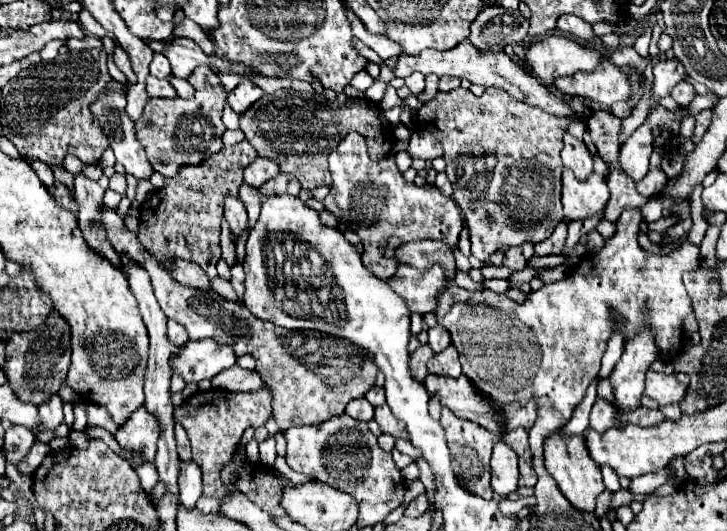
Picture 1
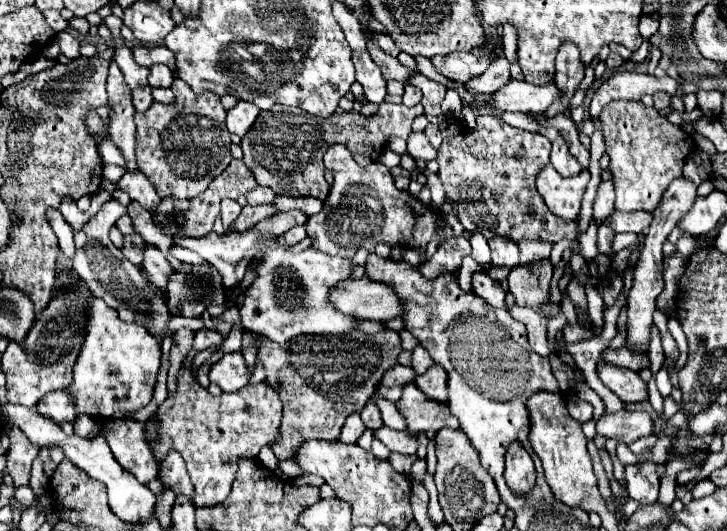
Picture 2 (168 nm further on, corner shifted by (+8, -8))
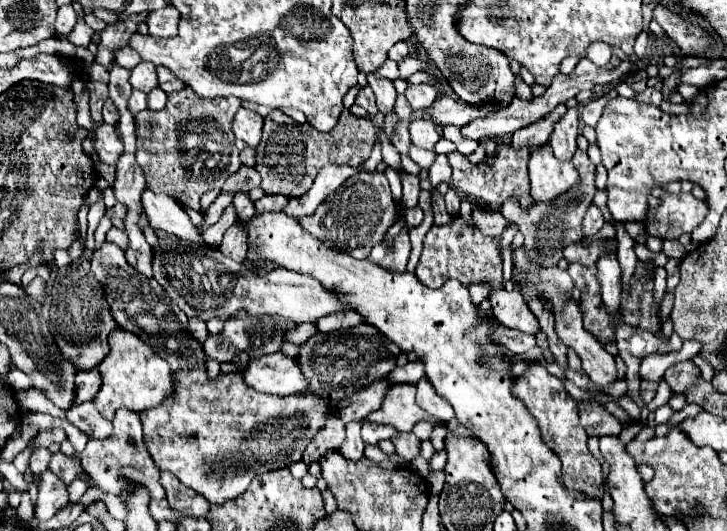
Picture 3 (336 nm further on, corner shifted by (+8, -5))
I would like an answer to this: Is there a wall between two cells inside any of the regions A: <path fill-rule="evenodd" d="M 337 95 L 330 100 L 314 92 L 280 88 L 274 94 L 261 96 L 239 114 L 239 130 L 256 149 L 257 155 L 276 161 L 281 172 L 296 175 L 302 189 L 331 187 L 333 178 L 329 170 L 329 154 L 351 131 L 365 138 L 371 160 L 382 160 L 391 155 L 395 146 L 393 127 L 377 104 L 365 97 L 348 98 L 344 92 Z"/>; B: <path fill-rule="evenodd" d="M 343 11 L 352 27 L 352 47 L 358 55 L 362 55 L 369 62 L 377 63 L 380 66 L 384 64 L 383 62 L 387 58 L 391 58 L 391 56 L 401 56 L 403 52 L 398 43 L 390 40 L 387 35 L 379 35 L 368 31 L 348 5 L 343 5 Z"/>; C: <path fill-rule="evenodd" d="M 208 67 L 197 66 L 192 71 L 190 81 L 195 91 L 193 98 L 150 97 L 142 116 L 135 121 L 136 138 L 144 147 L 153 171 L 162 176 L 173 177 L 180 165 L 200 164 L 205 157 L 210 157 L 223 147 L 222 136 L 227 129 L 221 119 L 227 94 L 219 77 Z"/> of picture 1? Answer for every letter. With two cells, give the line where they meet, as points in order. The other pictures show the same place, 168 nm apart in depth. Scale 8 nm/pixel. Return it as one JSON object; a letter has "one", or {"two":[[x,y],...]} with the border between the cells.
{"A":"one","B":{"two":[[353,37],[355,35],[358,37],[384,60]]},"C":"one"}

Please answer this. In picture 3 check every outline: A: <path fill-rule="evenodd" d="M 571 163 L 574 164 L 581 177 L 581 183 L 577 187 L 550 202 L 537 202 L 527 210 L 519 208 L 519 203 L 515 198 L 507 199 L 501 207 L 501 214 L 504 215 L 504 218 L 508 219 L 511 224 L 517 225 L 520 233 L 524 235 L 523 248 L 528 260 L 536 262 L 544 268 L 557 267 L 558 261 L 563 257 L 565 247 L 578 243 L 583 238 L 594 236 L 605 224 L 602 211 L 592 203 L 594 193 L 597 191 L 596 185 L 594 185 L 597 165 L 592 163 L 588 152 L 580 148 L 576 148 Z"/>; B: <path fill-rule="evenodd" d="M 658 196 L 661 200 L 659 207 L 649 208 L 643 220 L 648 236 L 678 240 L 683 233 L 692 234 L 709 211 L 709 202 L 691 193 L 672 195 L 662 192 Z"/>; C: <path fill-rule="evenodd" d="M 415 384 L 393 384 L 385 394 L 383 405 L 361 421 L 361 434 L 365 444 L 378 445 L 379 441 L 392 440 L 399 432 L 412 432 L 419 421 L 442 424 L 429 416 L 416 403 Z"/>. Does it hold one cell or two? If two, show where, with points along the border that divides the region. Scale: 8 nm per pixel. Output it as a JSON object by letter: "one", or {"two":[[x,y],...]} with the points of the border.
{"A":{"two":[[592,204],[586,209],[581,220],[580,231],[583,237]]},"B":"one","C":{"two":[[368,419],[375,423],[387,423],[398,432]]}}

